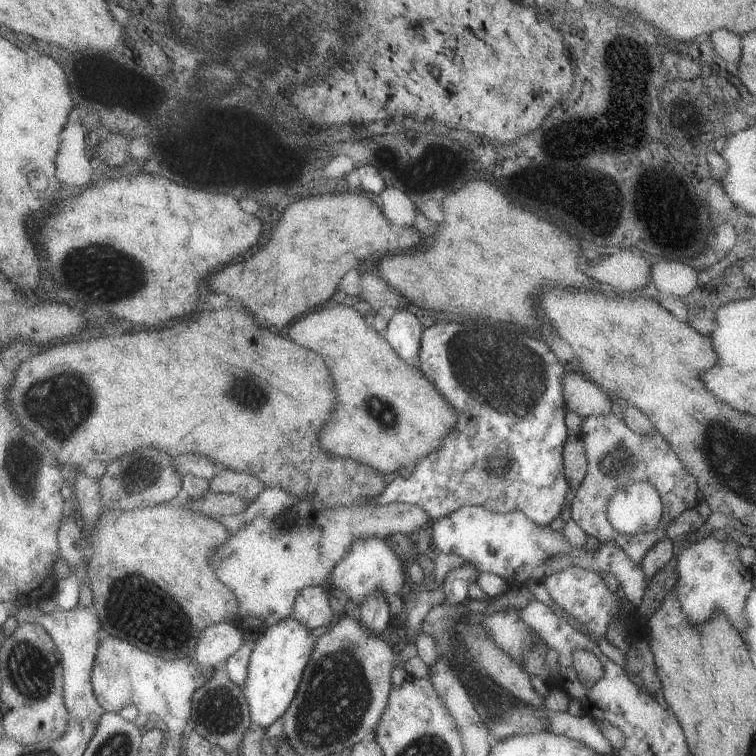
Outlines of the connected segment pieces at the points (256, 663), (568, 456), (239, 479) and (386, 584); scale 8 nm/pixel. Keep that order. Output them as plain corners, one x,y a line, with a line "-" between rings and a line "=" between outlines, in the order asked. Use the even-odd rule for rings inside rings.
287,617
286,620
269,626
255,638
253,651
248,659
246,676
241,686
250,722
253,724
267,728
287,711
297,693
314,644
309,632
294,619
=
569,433
562,451
562,468
571,494
579,487
586,474
584,445
579,435
=
219,467
208,482
210,492
236,495
247,504
251,503
265,488
255,476
237,473
224,467
=
360,537
354,539
349,549
343,554
343,557
336,563
329,576
329,589
341,590
348,597
348,610
357,608
364,600
364,597
379,589
385,596
388,603
388,612
390,613
392,623
396,625
396,630
400,632
403,621
395,621
395,614
401,612
401,592
399,589
406,582
407,573
401,566
399,558
395,556
391,548
383,539
374,537

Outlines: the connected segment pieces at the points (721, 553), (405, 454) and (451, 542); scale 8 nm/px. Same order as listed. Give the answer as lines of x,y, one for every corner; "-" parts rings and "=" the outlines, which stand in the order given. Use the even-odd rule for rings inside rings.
710,534
693,543
689,543
686,536
677,537
673,542
672,552
677,556
676,594
683,614
691,622
703,622
713,612
721,610
733,626
737,624
737,630
742,630
742,608
752,588
752,572
743,567
735,550
744,540
735,541
728,536
725,541
719,541
=
337,304
333,308
327,307
319,312
309,312
305,318
300,318
291,324
287,336
299,346
311,348
315,354
319,354
325,366
329,368
333,380
333,390
335,390
333,412
317,434
319,446
325,452
367,464
383,478
389,478
397,474
401,466
409,470
427,455
427,452
440,448
443,434
448,434
455,425
455,412
447,406
447,402
443,402
443,398
439,398
437,390
422,376
419,369
414,370
400,360
382,338
381,332
375,332
369,320
353,307
=
467,506
455,510
445,519
441,518
433,522
431,528
431,547
430,553
453,554
461,557
465,563
470,563
479,570
479,573
491,573
497,575
501,579
517,578
530,576
535,581
545,581
550,573
555,573
565,569
566,567
580,567
587,571
594,571
599,576
601,574
612,574
617,581
619,587
625,593
626,600
635,608
640,604
647,586
647,580
640,566
632,564
622,551
619,551
610,543
600,543
598,550
591,553
583,547
571,547
564,539
559,531
553,531
549,526
539,527
531,523
521,512
500,513
489,512
477,506

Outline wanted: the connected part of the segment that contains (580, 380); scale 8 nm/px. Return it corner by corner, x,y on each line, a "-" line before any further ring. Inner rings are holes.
564,372
562,388
566,409
581,419
590,415
610,414
612,398
581,372

